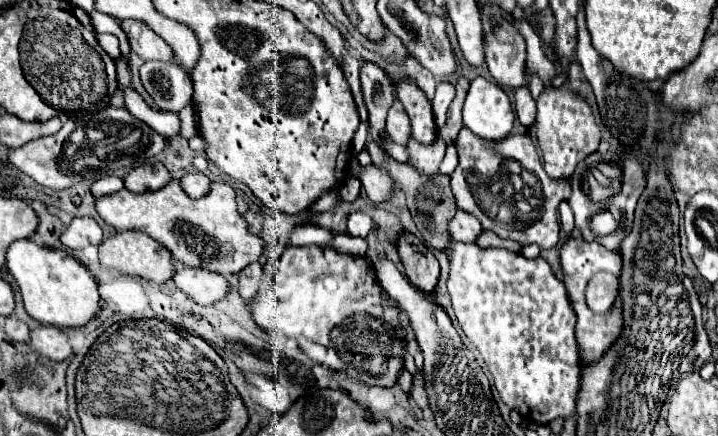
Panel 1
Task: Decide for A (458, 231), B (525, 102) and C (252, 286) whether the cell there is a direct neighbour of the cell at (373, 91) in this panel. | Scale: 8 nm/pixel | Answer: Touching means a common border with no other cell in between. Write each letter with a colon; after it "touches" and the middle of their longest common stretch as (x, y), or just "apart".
A: apart
B: apart
C: apart

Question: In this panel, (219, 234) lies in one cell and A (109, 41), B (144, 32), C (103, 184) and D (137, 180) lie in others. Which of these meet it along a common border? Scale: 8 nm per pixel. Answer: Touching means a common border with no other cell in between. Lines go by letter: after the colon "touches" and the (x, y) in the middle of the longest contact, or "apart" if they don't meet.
A: apart
B: apart
C: touches (109, 194)
D: touches (146, 191)

